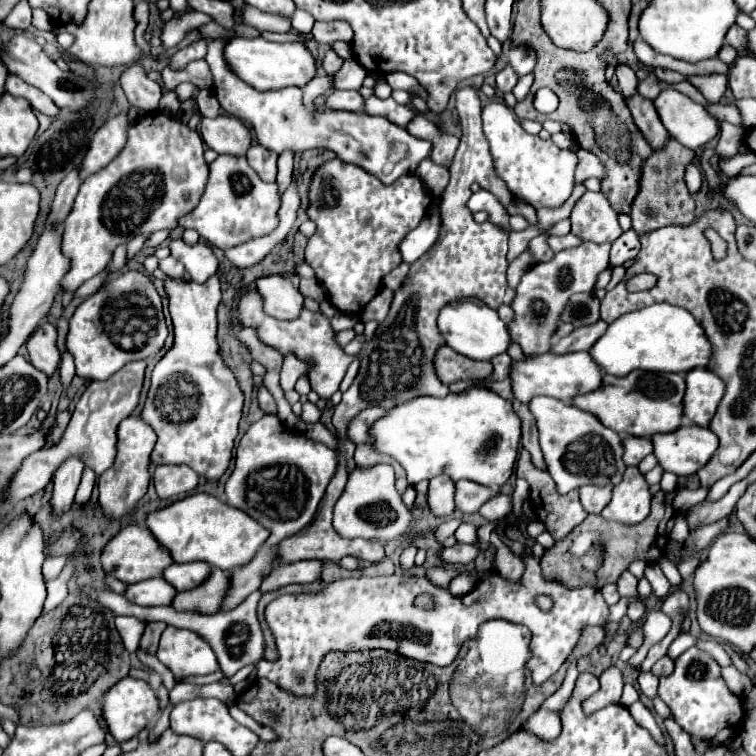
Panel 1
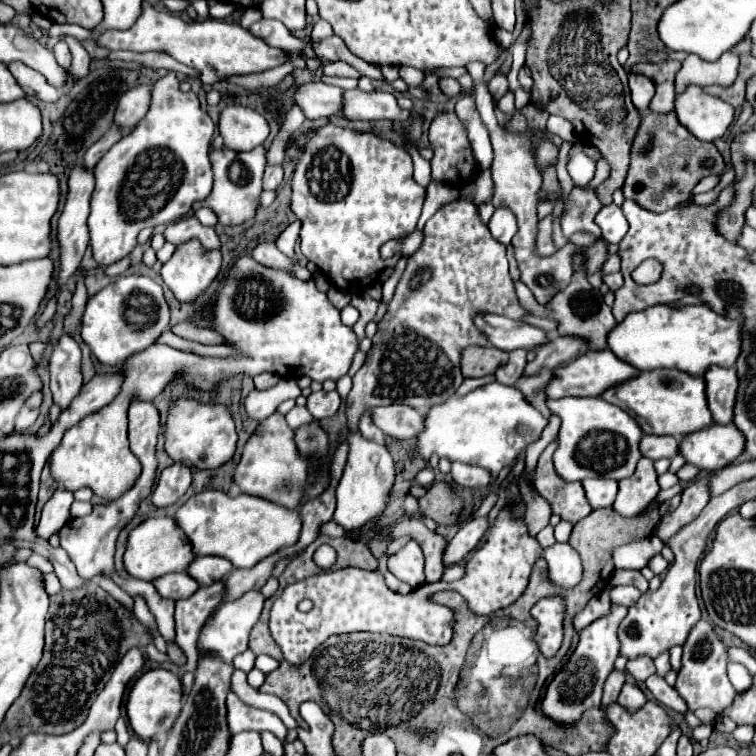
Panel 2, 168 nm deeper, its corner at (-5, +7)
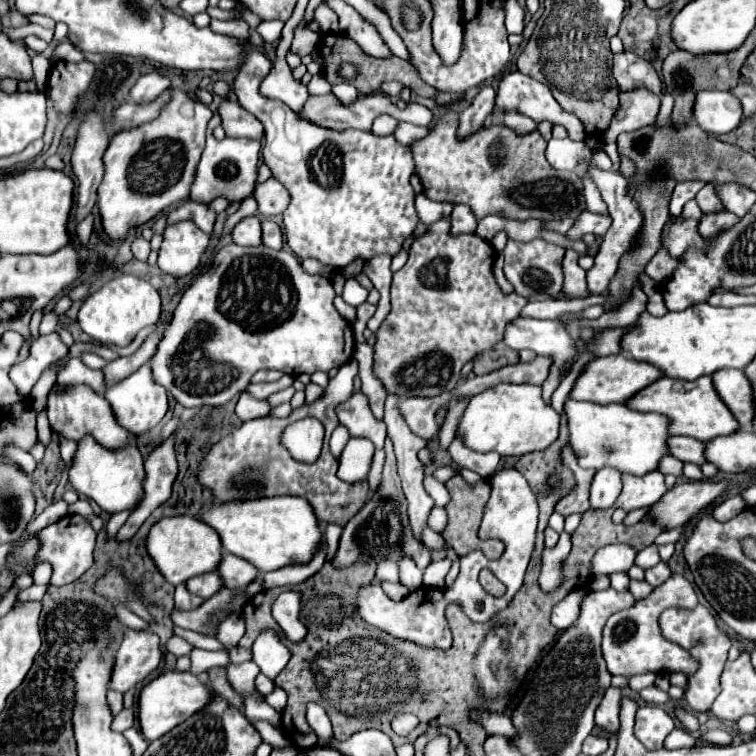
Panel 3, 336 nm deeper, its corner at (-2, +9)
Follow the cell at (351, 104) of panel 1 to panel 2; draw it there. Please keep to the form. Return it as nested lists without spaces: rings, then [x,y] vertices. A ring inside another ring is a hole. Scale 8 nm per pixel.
[[[322,81],[300,83],[294,89],[294,105],[298,105],[306,119],[330,119],[342,105],[342,89],[324,85]]]

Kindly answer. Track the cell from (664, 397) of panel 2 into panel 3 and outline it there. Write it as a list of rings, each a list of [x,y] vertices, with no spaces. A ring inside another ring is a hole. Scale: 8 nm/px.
[[[659,377],[653,385],[647,385],[639,393],[635,393],[629,401],[625,401],[625,405],[635,411],[661,413],[671,419],[669,423],[671,435],[687,435],[699,441],[711,441],[713,437],[729,435],[739,427],[731,411],[719,399],[711,383],[711,377],[699,377],[697,381],[677,381],[669,377]]]

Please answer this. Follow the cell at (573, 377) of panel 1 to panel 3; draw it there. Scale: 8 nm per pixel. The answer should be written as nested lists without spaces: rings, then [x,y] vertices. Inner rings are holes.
[[[625,353],[597,357],[583,365],[569,397],[577,401],[595,401],[595,403],[625,403],[629,397],[633,397],[633,393],[641,391],[645,385],[653,383],[659,377],[661,371],[655,365],[633,361],[631,357],[625,357]]]

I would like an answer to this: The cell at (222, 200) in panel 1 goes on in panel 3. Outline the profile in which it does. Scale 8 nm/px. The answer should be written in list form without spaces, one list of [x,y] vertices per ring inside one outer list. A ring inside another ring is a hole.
[[[215,113],[207,125],[207,145],[197,165],[197,181],[193,181],[193,189],[189,195],[191,201],[211,203],[217,197],[225,197],[233,205],[253,195],[253,189],[257,183],[257,161],[259,161],[261,143],[255,139],[229,139],[229,137],[225,137],[223,141],[217,141],[213,137],[213,129],[220,124],[221,117]]]

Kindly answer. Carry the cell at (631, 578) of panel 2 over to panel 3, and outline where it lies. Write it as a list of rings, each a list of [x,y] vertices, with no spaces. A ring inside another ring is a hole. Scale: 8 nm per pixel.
[[[631,579],[631,587],[629,587],[629,591],[633,593],[635,599],[643,599],[643,597],[647,597],[647,595],[653,591],[653,587],[651,587],[647,581]]]

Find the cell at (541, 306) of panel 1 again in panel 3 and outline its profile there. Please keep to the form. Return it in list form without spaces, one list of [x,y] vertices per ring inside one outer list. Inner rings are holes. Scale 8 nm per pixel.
[[[509,239],[505,245],[505,277],[513,283],[515,293],[521,297],[531,297],[535,293],[549,293],[553,297],[559,297],[561,287],[563,287],[563,271],[561,271],[561,261],[563,261],[565,249],[553,243],[547,243],[545,239],[533,239],[527,243]]]

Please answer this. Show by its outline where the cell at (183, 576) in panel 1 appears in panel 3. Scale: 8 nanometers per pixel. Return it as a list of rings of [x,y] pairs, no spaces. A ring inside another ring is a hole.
[[[223,553],[217,569],[215,569],[221,577],[221,581],[229,587],[229,589],[237,589],[237,587],[245,587],[247,583],[251,583],[255,579],[255,575],[259,573],[257,569],[253,569],[253,565],[249,565],[247,561],[243,561],[241,557],[235,557],[231,553]]]

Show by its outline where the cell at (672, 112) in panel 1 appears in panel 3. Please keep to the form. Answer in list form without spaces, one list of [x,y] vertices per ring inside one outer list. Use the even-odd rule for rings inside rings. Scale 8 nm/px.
[[[699,91],[693,105],[693,121],[709,135],[733,131],[741,121],[741,103],[729,91]]]

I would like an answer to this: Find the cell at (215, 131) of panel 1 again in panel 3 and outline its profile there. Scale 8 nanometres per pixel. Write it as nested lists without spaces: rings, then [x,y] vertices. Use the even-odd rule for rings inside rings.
[[[223,101],[219,107],[219,115],[223,119],[223,129],[229,137],[249,137],[249,139],[263,137],[261,121],[257,121],[257,117],[245,111],[237,101]]]

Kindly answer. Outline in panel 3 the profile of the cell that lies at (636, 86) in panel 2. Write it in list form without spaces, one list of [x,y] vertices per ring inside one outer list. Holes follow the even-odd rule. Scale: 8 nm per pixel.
[[[633,89],[623,91],[619,95],[619,111],[615,113],[609,133],[605,133],[605,141],[615,143],[617,135],[623,131],[635,131],[645,125],[655,123],[659,113],[659,97],[649,89]]]

